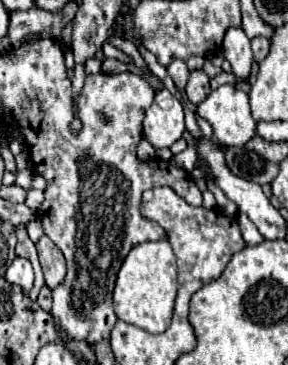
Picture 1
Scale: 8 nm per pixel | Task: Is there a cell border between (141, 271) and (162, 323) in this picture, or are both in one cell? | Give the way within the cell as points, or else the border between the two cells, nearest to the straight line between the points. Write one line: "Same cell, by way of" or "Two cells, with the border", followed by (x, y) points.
Same cell, by way of (154, 295)

